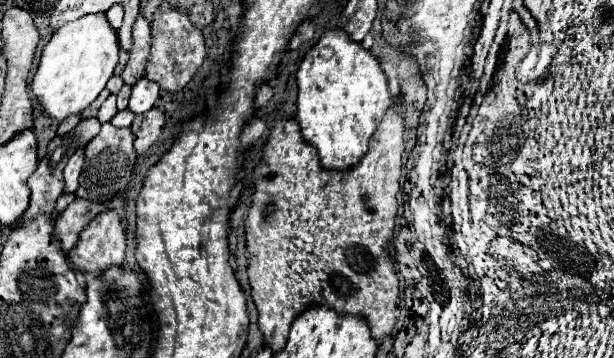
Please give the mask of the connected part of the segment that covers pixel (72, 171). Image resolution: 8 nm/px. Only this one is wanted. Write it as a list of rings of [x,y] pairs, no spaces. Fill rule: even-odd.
[[[77,148],[75,154],[69,158],[67,166],[65,166],[65,192],[75,192],[79,186],[79,174],[81,174],[81,166],[85,160],[85,152],[83,148]]]

